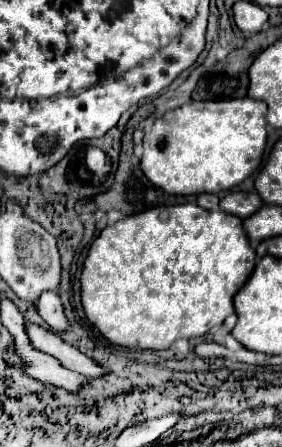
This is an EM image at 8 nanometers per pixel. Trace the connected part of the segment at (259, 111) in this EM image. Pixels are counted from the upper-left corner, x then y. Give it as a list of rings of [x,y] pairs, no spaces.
[[[232,98],[232,100],[206,100],[188,102],[180,108],[168,110],[158,118],[148,134],[144,134],[144,154],[140,158],[140,168],[144,176],[168,194],[202,194],[202,192],[222,192],[238,186],[246,180],[262,162],[266,146],[266,104],[252,98]]]

